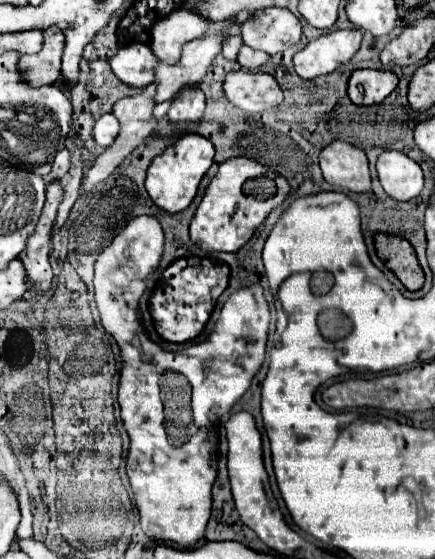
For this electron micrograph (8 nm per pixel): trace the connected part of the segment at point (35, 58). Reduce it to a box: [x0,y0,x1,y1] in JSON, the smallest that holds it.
[18,28,64,86]

